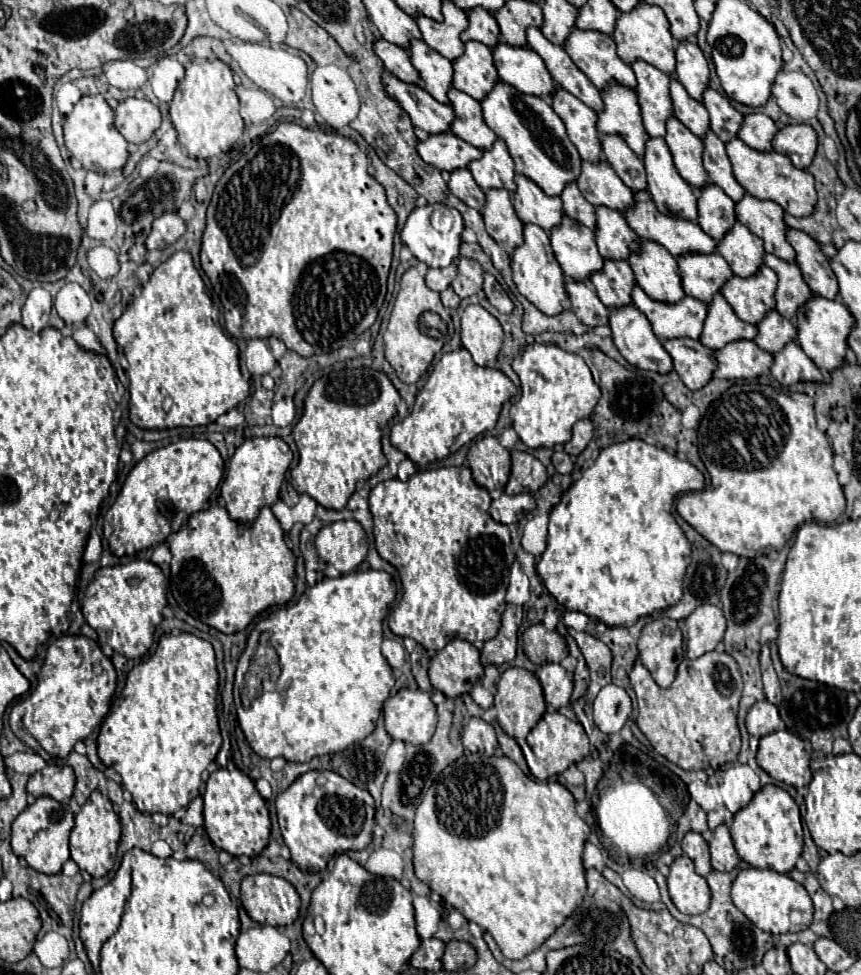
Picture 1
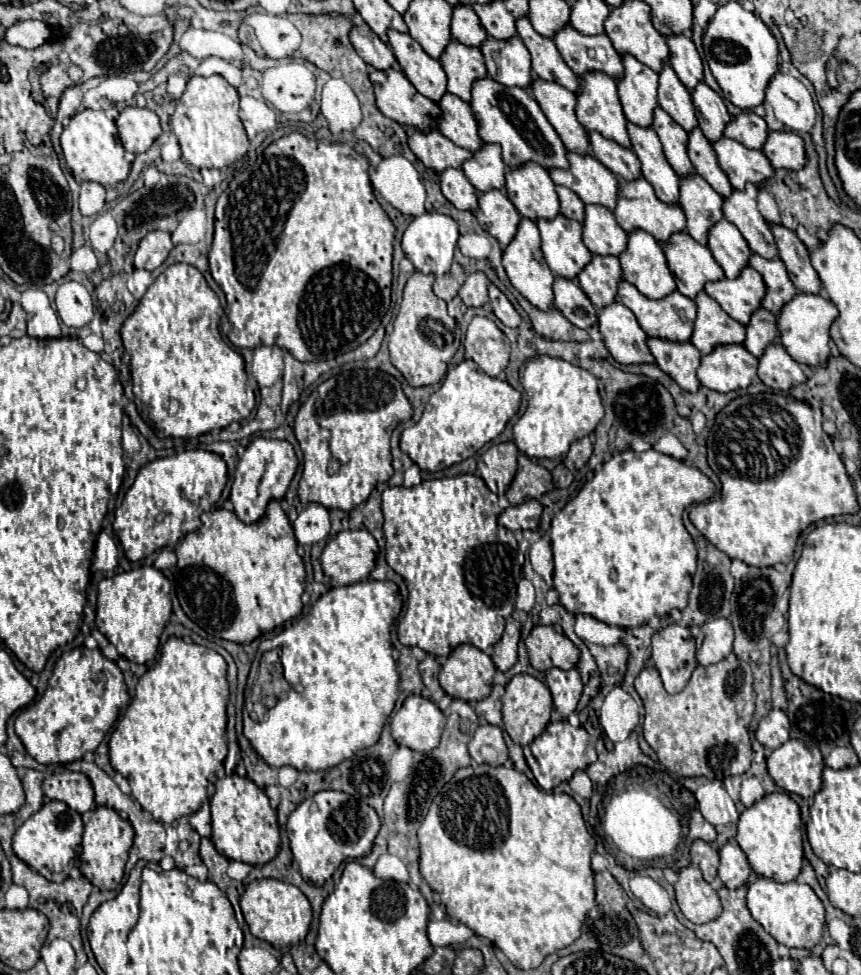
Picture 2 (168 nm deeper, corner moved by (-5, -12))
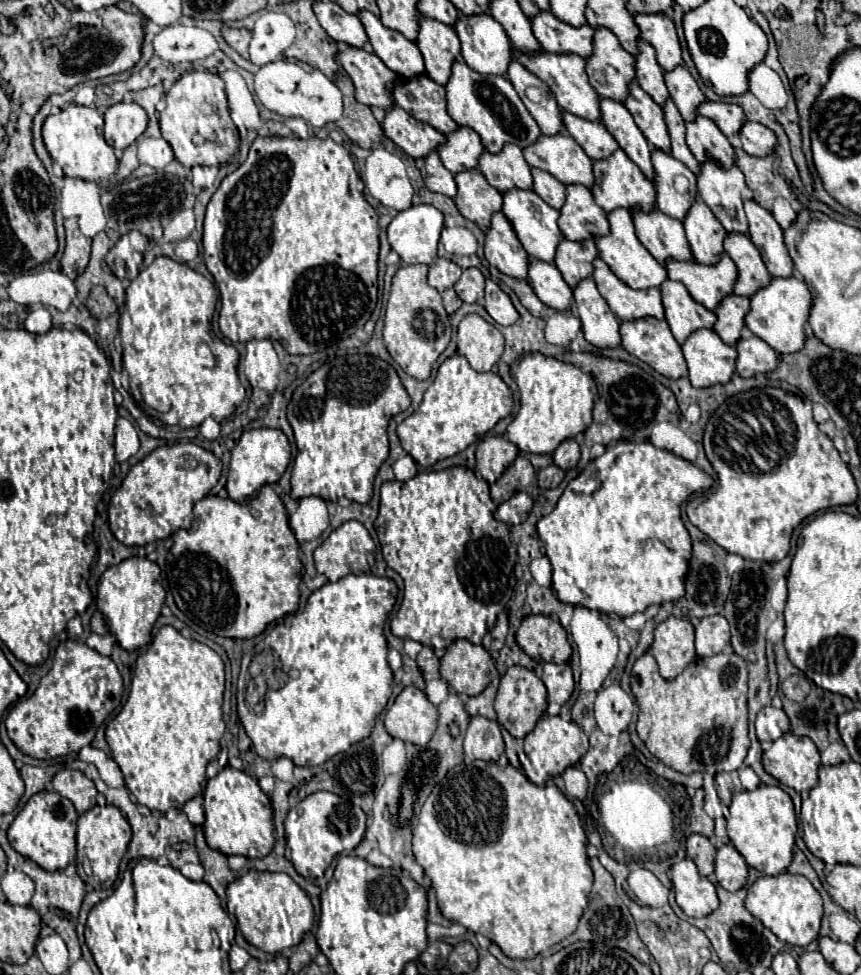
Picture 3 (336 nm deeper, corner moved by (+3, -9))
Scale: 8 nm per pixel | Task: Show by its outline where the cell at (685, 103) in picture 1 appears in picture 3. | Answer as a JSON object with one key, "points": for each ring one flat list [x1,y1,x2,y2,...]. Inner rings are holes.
{"points":[[644,39,638,41,638,47,640,47,640,55,636,57,636,61,638,61,636,63,636,81,658,105,664,105,670,99,670,93,666,89,664,69,658,65,658,59,656,59,656,51]]}

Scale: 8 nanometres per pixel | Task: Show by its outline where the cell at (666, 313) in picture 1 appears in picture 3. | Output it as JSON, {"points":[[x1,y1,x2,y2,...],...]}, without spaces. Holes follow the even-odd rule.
{"points":[[602,259,594,261,592,279,596,281,596,287,602,293,602,297,608,301,612,313,620,321,636,321,644,317,654,317,660,321,666,319,660,289,656,287,644,289,644,291,630,289,610,271,610,267]]}

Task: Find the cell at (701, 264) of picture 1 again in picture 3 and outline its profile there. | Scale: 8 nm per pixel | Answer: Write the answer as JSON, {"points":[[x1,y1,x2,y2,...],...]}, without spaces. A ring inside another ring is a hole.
{"points":[[634,209,632,219,640,243,662,267,666,267,668,261,694,261,684,225,680,221,660,213,660,209,654,209,650,215]]}

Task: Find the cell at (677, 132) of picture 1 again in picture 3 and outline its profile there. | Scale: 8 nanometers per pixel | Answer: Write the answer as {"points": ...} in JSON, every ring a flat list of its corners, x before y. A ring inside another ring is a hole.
{"points":[[636,83,630,85,630,95,624,105,632,113,636,125,650,141,650,145,654,145,664,153,670,153,670,137,668,137,668,127,664,121,662,107,656,105,652,97,648,97,648,93,644,93]]}

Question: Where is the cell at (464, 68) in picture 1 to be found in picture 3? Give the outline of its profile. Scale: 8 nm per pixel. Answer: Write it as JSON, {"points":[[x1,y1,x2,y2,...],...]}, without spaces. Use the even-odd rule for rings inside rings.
{"points":[[422,19,416,45,424,57,426,75,438,85,446,85,452,75,452,65,462,61,460,39,456,31,440,21]]}

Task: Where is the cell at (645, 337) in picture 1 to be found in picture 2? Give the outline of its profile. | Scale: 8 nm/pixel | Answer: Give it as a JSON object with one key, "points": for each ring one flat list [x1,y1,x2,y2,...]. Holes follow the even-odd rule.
{"points":[[614,300,598,312,598,330,616,362,654,362,646,346,646,332,636,324,636,318,624,308,624,304,620,304,620,300]]}

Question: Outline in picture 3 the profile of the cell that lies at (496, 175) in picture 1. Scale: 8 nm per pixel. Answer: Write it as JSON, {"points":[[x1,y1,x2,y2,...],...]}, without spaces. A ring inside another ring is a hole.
{"points":[[458,127,456,133,446,135,446,143,438,149,438,155,448,171,462,173,478,169,478,159,484,153,482,139,468,127]]}

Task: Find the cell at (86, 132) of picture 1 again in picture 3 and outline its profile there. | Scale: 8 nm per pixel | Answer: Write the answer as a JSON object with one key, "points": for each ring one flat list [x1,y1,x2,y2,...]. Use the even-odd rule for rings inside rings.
{"points":[[74,103,68,105,60,113,50,115,44,121,42,135,50,157,64,169,64,175,68,177,100,183,112,177,118,169,118,159,114,155,114,149,104,141,104,117,94,107,82,107]]}

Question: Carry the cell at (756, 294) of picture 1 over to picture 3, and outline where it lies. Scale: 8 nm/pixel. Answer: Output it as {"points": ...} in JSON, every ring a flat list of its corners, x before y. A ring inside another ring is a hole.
{"points":[[726,253,720,255,720,261,716,265,700,265,696,261,670,261,666,271,672,281,684,283,692,299,710,311,716,311,726,297,734,295,738,277,736,265]]}

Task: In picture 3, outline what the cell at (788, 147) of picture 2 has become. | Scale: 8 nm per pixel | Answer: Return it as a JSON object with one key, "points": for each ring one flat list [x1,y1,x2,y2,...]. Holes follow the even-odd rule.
{"points":[[752,121,744,123,740,131,740,139,742,139,742,149,752,157,768,157,776,151,778,145,776,133,772,129]]}

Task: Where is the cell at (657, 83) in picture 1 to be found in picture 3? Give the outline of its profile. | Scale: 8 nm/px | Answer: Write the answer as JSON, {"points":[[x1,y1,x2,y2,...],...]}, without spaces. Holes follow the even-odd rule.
{"points":[[596,29,594,53,586,59,586,71,600,97,624,103,630,93,630,83,636,79,636,59,624,51,612,31]]}

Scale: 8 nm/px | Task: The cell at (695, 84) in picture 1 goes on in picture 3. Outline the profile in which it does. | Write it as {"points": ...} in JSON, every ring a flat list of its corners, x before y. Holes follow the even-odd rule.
{"points":[[634,15,634,21,640,27,642,39,656,49,658,63,664,71,672,71,684,63,676,27,666,15]]}

